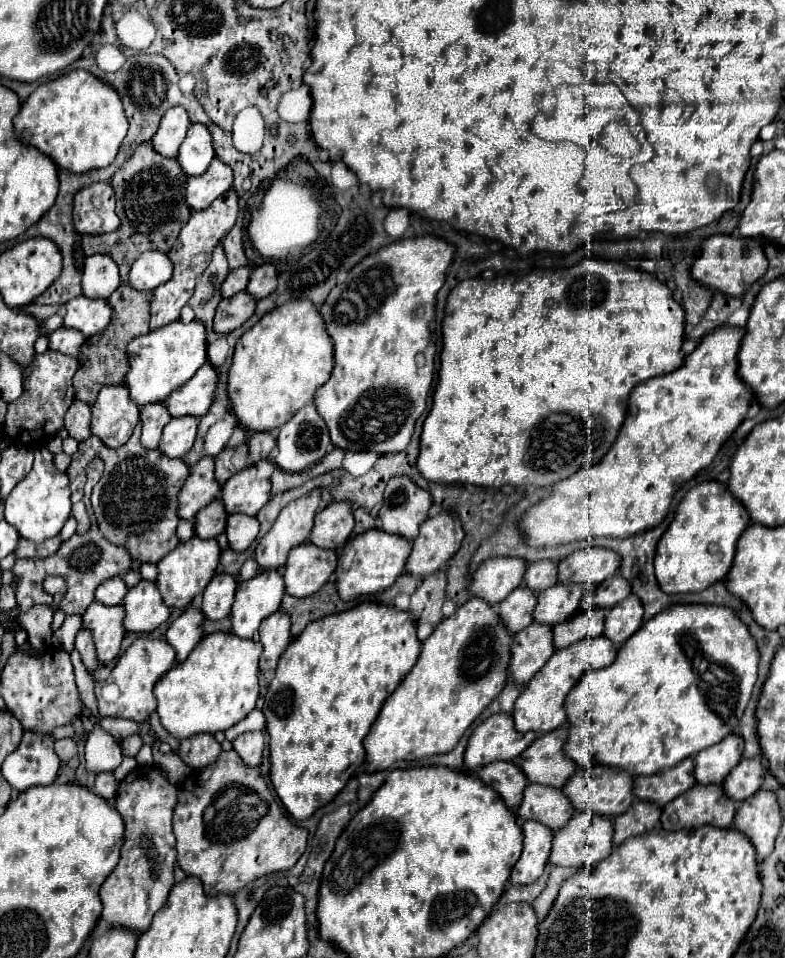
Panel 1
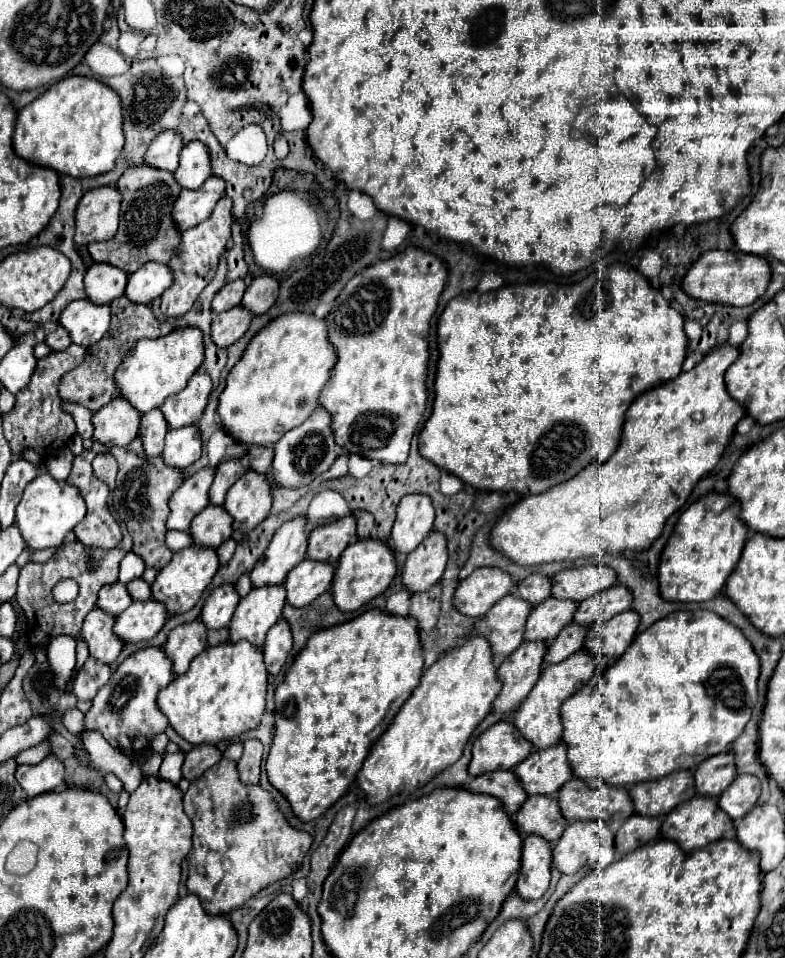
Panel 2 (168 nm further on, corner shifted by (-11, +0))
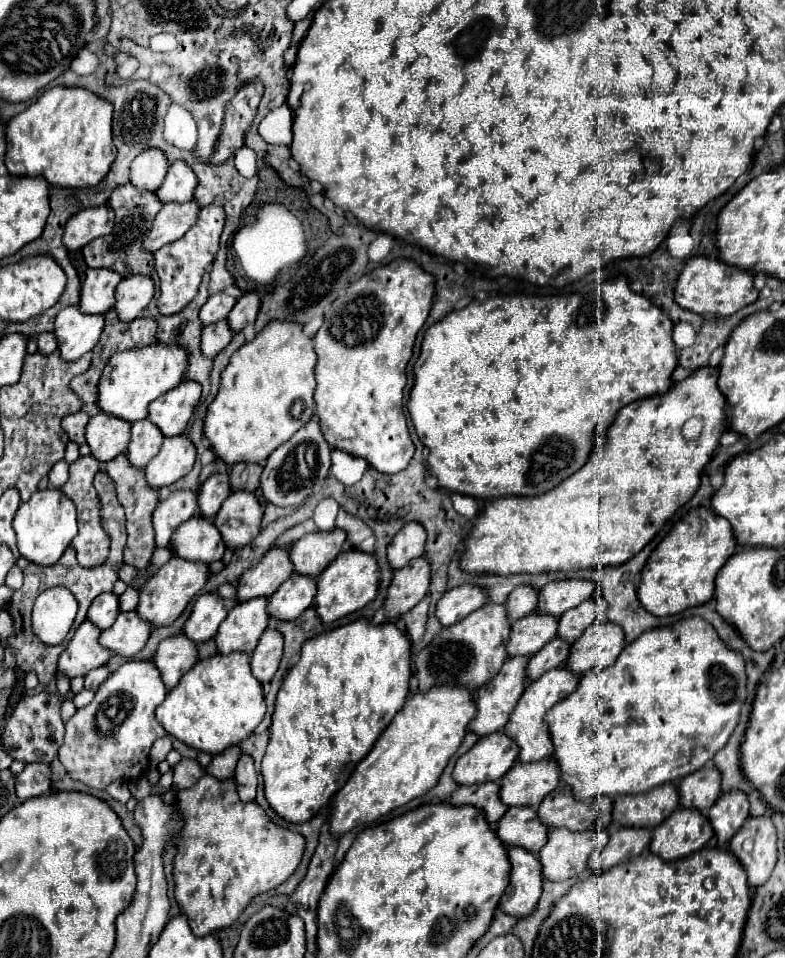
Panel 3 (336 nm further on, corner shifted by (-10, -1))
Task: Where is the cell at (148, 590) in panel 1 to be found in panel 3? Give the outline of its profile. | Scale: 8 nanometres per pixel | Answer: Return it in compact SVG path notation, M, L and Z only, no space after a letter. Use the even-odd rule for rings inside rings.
M135 610L121 612L115 620L115 624L101 632L99 642L109 648L113 654L121 656L135 656L151 636L151 622L143 622Z

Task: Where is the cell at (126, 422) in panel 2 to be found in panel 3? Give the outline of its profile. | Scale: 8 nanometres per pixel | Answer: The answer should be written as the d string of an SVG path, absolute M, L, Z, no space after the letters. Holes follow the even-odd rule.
M99 412L87 422L87 444L97 460L111 460L127 450L131 440L131 424L107 412Z

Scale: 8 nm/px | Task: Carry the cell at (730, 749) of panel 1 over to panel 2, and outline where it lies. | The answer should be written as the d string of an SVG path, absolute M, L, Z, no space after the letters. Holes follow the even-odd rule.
M720 753L716 757L708 757L704 765L698 765L694 771L696 791L704 797L718 799L720 793L734 781L736 763L730 753Z

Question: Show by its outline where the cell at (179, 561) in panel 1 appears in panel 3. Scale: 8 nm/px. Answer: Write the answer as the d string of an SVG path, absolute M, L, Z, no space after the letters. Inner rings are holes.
M173 556L167 564L163 564L155 572L155 576L151 576L143 584L139 592L139 606L137 606L139 616L155 626L173 624L187 608L187 604L193 600L193 596L205 586L207 578L209 578L209 566L199 566L199 562L183 562L183 558Z

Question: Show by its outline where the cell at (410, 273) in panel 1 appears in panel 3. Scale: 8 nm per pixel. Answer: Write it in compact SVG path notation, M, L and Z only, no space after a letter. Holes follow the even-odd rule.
M397 258L349 284L345 294L339 296L325 312L325 322L315 334L315 406L321 420L323 436L331 448L361 456L375 470L385 474L397 474L405 470L409 460L413 458L413 442L409 438L407 418L403 412L403 388L407 384L405 370L413 356L417 332L425 324L433 306L433 296L435 276L425 272L415 260Z

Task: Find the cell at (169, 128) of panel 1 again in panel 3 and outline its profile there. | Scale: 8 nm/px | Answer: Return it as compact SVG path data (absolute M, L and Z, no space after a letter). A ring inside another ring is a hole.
M147 148L131 162L131 184L145 190L157 190L167 174L169 160L163 150Z

